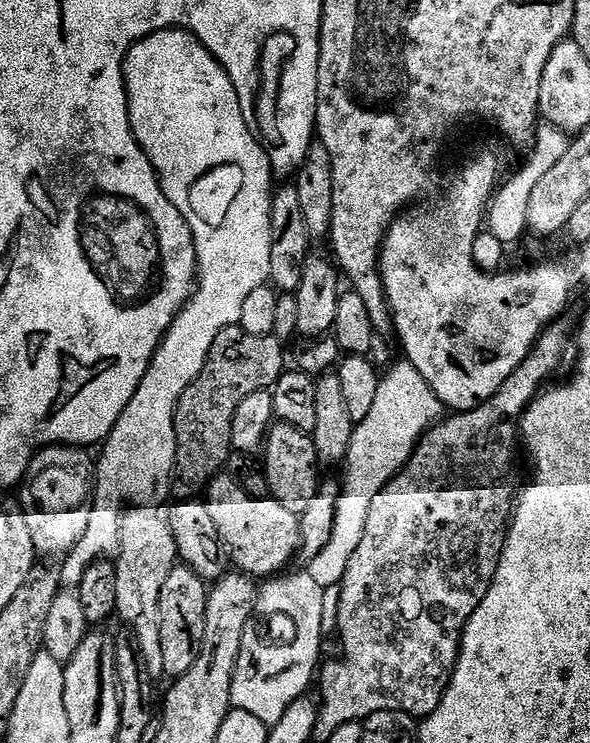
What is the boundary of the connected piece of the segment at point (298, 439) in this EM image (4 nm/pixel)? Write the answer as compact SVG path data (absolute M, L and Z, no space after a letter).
M273 423L264 442L262 463L271 499L282 502L286 510L297 514L302 514L312 505L322 483L322 465L316 459L314 442L309 433L289 424Z

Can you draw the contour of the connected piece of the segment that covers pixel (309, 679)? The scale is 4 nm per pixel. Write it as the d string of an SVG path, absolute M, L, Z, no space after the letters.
M300 570L293 576L289 574L280 574L275 578L269 579L268 584L259 589L256 605L252 611L252 618L250 621L250 627L244 632L242 638L242 646L240 647L240 653L238 654L238 662L236 663L236 669L234 670L234 678L232 679L232 706L233 709L245 712L246 714L254 714L254 718L258 718L262 723L269 726L273 726L282 720L282 716L286 710L289 710L292 703L296 699L303 697L308 692L307 688L314 684L314 677L318 672L318 665L320 660L320 635L324 632L324 596L326 596L326 589L322 586L318 586L318 582L314 582L314 578L310 578L310 574L306 570Z

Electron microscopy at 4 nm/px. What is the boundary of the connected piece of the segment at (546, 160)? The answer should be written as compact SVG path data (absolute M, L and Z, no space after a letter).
M544 122L537 127L535 141L527 153L527 155L529 154L528 161L508 181L505 179L495 189L494 195L496 197L493 198L492 205L488 208L486 228L487 231L494 234L494 238L498 238L498 242L502 242L505 246L512 246L515 240L520 240L526 236L528 232L526 210L530 207L530 198L534 195L534 186L538 186L538 182L542 182L542 177L561 161L562 156L567 152L569 143L569 133L556 128L553 124Z

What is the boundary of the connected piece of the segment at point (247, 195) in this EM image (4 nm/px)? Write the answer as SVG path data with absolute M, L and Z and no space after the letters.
M167 28L142 38L126 54L124 59L124 89L128 92L128 113L130 114L132 132L136 136L136 141L138 141L144 153L150 158L152 169L156 171L156 177L160 179L160 189L164 191L166 198L170 198L173 206L180 211L182 218L187 222L192 231L192 237L196 246L198 287L193 291L192 297L184 303L184 309L176 315L174 322L168 327L168 332L162 338L162 342L158 346L158 350L154 354L154 358L150 362L150 366L146 370L138 390L134 390L134 398L130 398L126 410L122 410L114 430L108 435L107 440L102 445L104 453L98 456L94 477L94 499L92 501L92 513L90 514L90 526L86 526L86 534L82 534L82 542L78 542L78 546L74 546L74 550L63 557L62 563L59 565L60 579L68 586L79 585L82 582L82 576L92 563L97 563L105 558L115 557L116 553L120 551L120 517L125 505L129 502L151 501L148 499L155 492L160 496L170 492L170 485L173 483L174 469L176 467L176 407L180 401L180 395L192 385L194 378L198 378L198 374L202 374L202 366L206 366L206 358L210 354L210 346L214 346L214 338L218 338L218 334L222 334L222 330L239 325L242 318L242 305L246 303L248 295L254 290L265 287L271 281L271 204L274 193L274 185L272 186L272 179L274 179L272 163L268 161L268 152L264 149L264 145L260 143L256 133L248 129L248 123L242 114L242 106L238 102L238 90L234 90L234 82L230 82L224 67L214 58L214 54L210 54L210 50L206 50L206 46L202 44L193 32L183 28Z

